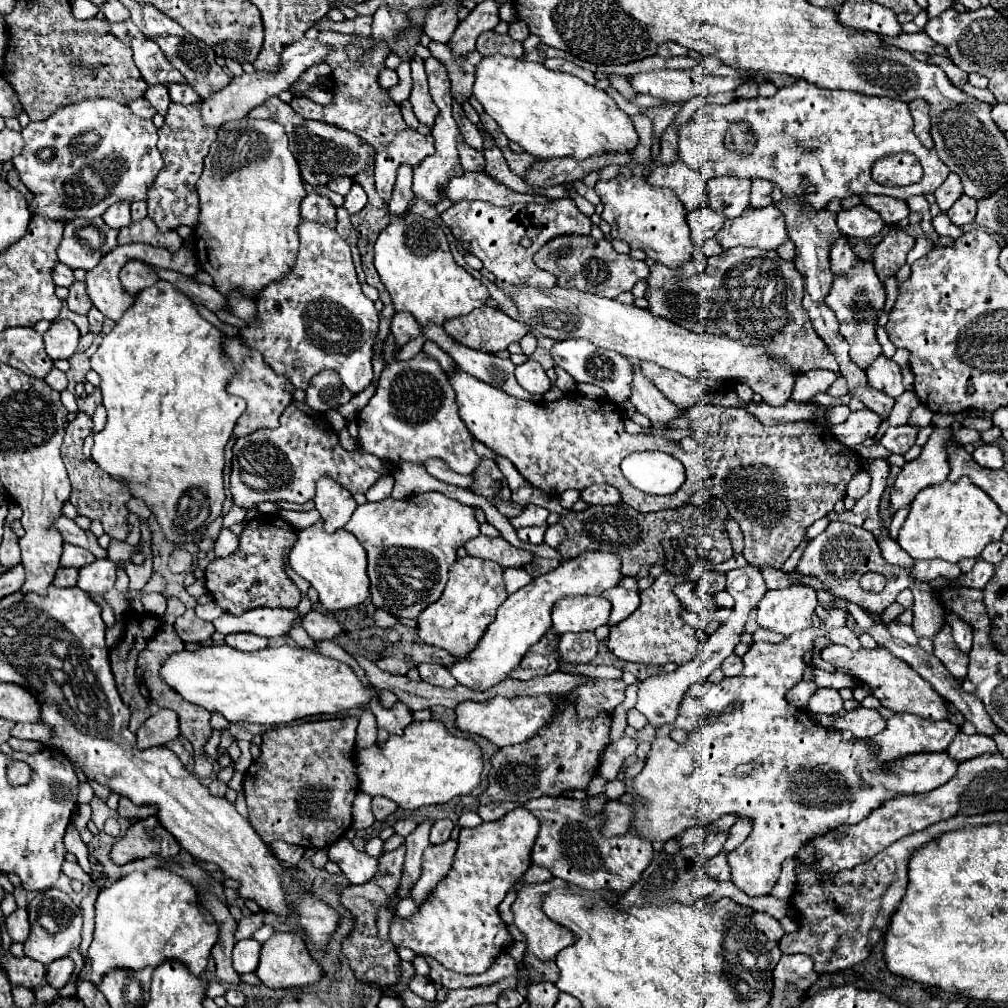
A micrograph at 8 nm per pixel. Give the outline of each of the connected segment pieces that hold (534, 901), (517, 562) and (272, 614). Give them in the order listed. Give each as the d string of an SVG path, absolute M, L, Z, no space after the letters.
M553 878L553 880L547 882L547 884L531 884L531 886L525 886L525 888L517 894L517 900L515 900L513 908L511 908L513 914L515 914L515 926L525 934L527 952L533 954L533 956L537 956L541 962L555 960L555 956L557 956L563 948L567 948L567 946L571 946L571 942L575 942L575 936L573 936L569 930L563 930L563 926L551 922L551 920L543 914L543 910L541 910L541 894L545 894L545 892L549 892L549 890L553 890L553 888L561 888L561 886L565 886L565 882L563 882L563 880L557 880L557 878Z
M477 536L465 544L465 550L469 556L493 560L503 568L523 568L525 564L535 560L535 554L523 548L515 548L505 538L489 538L489 536Z
M253 608L247 610L241 616L233 614L221 614L217 620L213 620L213 626L221 634L231 632L253 632L265 638L283 636L289 632L293 624L299 624L299 616L295 610L283 610L283 608Z

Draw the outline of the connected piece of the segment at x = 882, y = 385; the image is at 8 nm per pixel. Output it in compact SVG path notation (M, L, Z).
M883 354L877 356L871 362L871 366L865 370L865 374L873 388L883 390L885 394L889 394L893 398L897 398L905 392L905 388L901 384L901 368L893 358L887 358Z

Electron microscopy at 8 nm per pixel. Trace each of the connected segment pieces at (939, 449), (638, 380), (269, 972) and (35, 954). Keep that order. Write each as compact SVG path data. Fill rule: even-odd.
M937 428L931 434L931 438L927 440L927 444L923 446L921 456L913 462L907 462L901 468L897 480L891 488L891 498L889 498L889 512L891 514L895 514L899 508L907 506L921 488L947 480L947 474L951 468L947 462L945 446L951 440L953 440L951 432Z
M633 364L633 382L631 382L631 404L637 408L637 412L645 414L653 426L665 428L665 420L673 420L681 414L681 410L671 404L659 390L655 390L653 382L643 376L641 366Z
M275 932L261 948L261 964L257 966L255 974L269 988L293 988L293 986L305 986L305 984L319 982L321 968L311 958L305 946L305 940L299 932Z
M57 888L37 892L37 896L29 902L27 912L29 912L29 922L31 922L31 934L23 946L29 958L39 960L41 964L47 966L49 962L57 958L69 956L69 952L81 944L83 914L81 914L81 908L73 902L73 898L67 892L61 892Z

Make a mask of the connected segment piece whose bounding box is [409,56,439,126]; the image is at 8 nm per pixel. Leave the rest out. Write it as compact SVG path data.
M415 56L411 60L411 72L413 72L413 90L411 90L411 106L415 116L419 118L421 124L429 124L433 126L435 116L439 114L439 108L435 106L431 94L429 94L429 86L427 86L427 74L423 68L423 60L419 56Z

